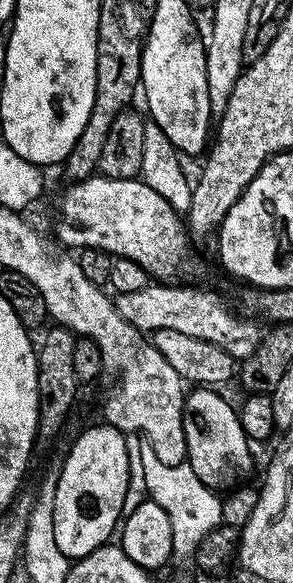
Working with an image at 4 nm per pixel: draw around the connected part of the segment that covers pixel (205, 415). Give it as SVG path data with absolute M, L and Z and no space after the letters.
M191 389L183 400L183 428L187 446L187 466L197 473L206 487L235 487L251 470L255 463L251 460L251 447L247 434L239 424L239 413L219 396L215 389Z

